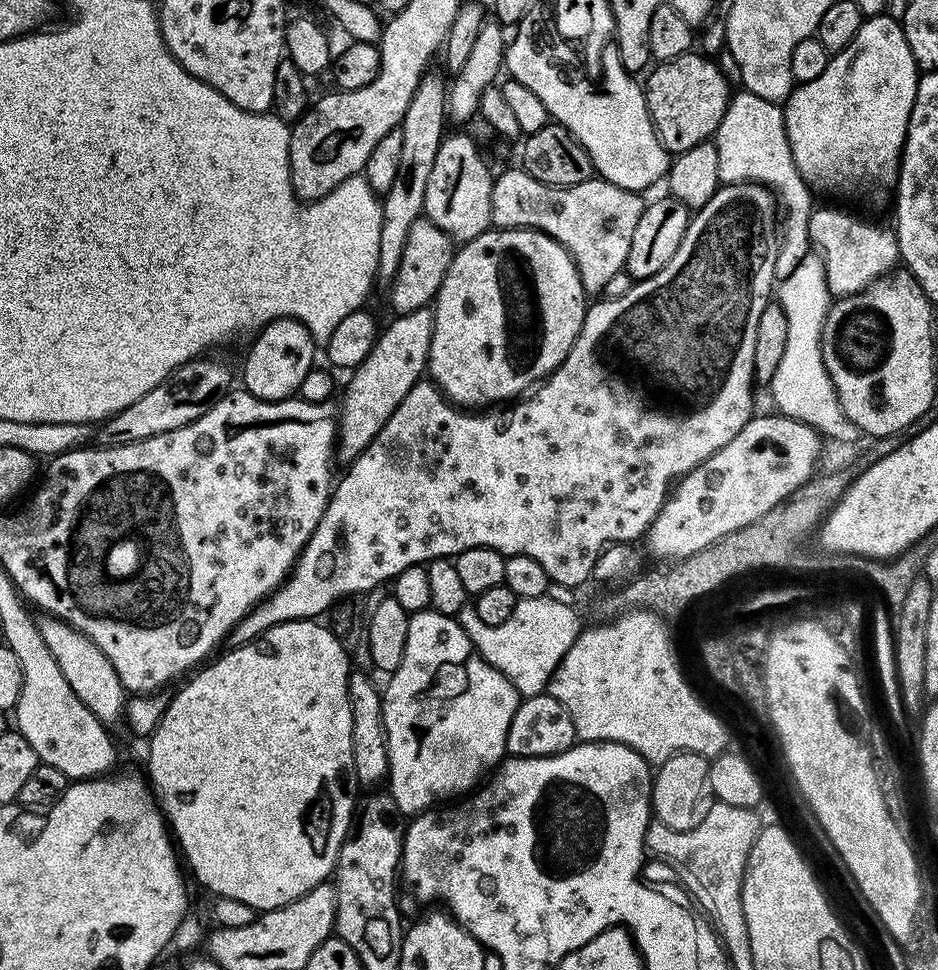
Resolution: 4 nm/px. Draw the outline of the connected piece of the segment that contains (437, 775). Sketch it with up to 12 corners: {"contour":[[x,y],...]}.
{"contour":[[411,613],[381,695],[419,815],[507,753],[522,698],[455,617]]}

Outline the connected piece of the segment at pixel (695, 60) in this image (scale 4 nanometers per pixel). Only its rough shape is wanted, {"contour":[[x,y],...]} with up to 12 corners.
{"contour":[[693,50],[657,63],[644,97],[670,154],[711,141],[728,80]]}

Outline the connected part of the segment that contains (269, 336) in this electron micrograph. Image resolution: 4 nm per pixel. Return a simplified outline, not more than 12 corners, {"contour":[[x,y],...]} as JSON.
{"contour":[[300,320],[255,333],[244,384],[260,400],[295,397],[317,341]]}

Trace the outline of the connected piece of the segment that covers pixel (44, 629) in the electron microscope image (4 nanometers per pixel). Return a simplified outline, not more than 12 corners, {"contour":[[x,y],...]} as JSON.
{"contour":[[65,620],[38,623],[70,690],[106,726],[126,689],[110,658]]}

